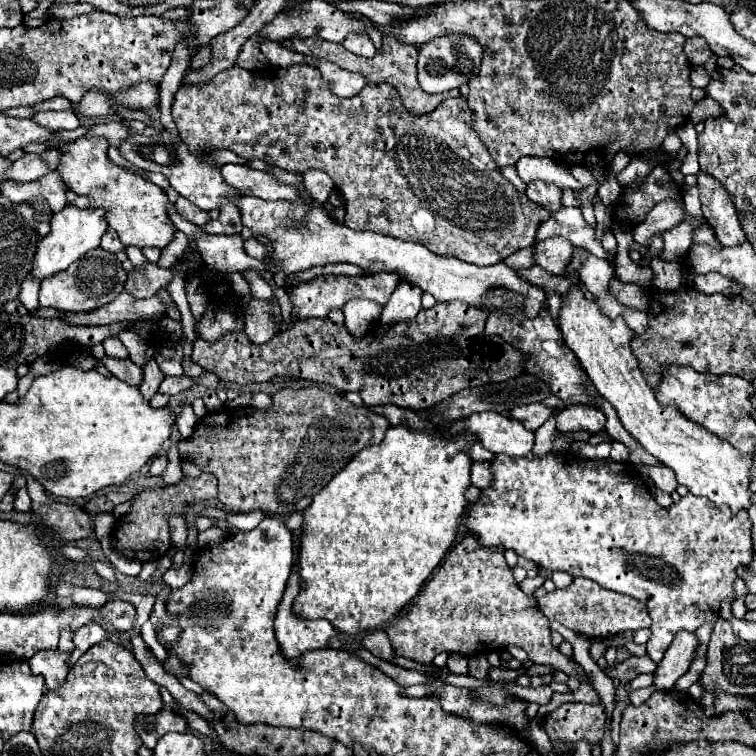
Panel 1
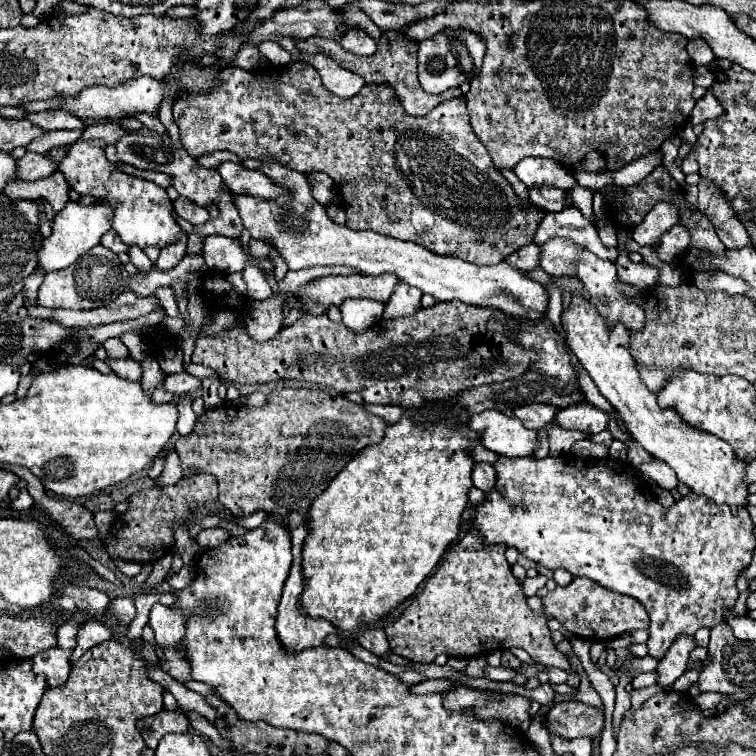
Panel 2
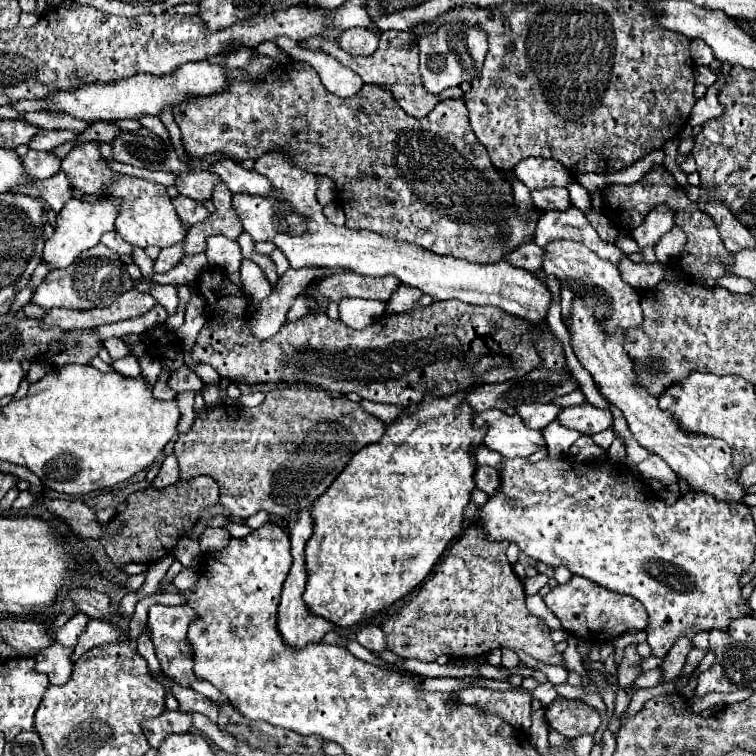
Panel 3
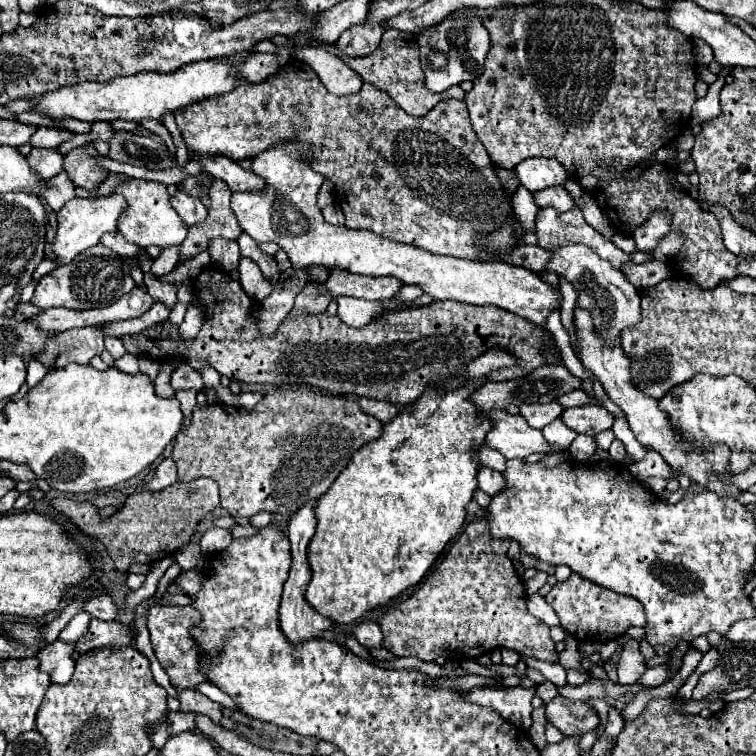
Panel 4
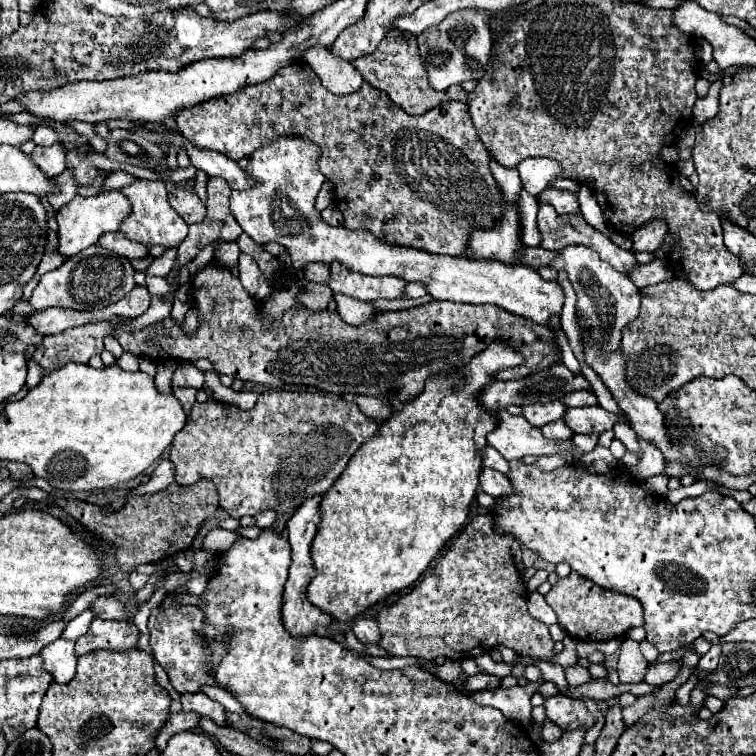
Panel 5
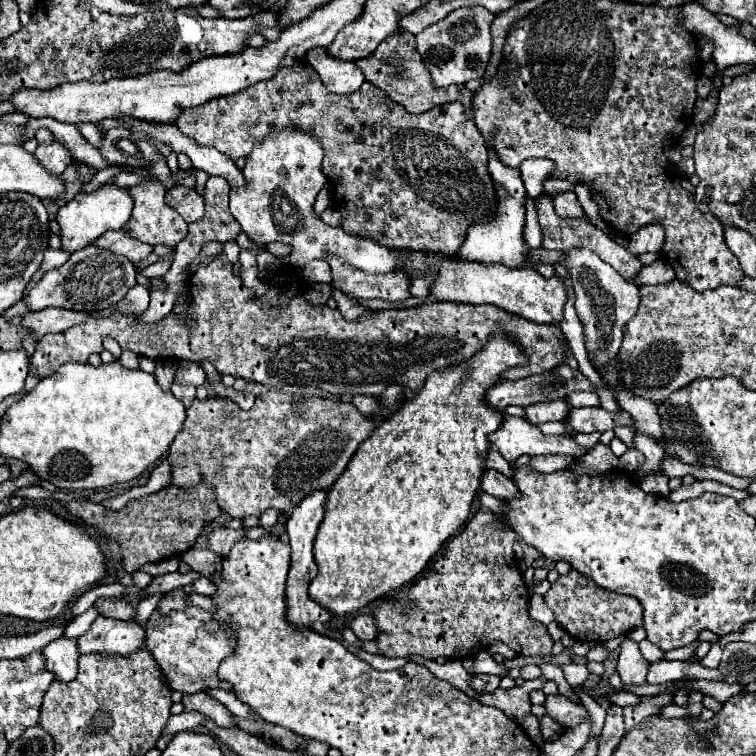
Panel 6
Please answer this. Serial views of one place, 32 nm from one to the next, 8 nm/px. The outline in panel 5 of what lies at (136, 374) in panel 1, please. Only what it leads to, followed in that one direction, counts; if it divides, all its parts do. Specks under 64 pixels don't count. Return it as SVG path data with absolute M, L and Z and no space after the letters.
M124 352L122 358L116 360L116 364L122 366L124 370L128 370L128 372L136 372L136 370L138 370L138 356L134 356L134 354L130 354L130 352Z

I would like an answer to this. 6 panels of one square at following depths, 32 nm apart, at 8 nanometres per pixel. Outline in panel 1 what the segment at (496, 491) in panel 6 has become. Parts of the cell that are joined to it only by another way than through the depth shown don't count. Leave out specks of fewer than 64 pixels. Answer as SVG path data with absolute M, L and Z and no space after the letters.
M474 462L472 464L472 484L480 490L486 490L492 486L492 468L490 462Z

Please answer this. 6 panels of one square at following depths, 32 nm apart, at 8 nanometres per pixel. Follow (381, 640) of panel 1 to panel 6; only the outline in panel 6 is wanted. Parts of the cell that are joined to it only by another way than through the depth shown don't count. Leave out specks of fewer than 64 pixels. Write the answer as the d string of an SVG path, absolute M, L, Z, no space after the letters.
M358 614L348 622L350 630L360 638L360 640L374 640L376 638L376 626L370 614Z

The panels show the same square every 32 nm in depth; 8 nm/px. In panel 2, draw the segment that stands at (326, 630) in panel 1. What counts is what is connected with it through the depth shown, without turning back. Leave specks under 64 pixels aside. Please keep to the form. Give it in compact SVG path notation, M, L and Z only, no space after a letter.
M304 516L302 524L290 530L294 562L292 562L292 568L290 568L290 576L288 576L288 580L284 582L284 592L282 592L282 600L280 600L280 604L278 604L278 616L276 616L276 632L278 632L278 638L280 638L280 642L282 642L290 652L300 652L300 650L310 648L310 646L320 646L320 644L324 644L324 638L334 632L334 626L332 626L328 620L324 620L324 618L310 618L310 616L302 610L302 604L300 604L300 594L302 594L302 590L304 590L302 546L304 546L304 540L306 540L308 534L310 534L308 518Z

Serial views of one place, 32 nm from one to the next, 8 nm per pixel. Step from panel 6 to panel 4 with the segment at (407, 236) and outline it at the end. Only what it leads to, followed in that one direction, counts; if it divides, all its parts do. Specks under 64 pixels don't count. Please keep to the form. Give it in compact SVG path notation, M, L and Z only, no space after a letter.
M292 60L260 84L244 82L244 86L238 86L232 94L222 94L220 98L208 98L208 102L196 102L196 106L176 110L174 118L188 148L222 154L236 162L252 158L256 152L282 140L310 144L314 150L314 170L336 186L336 202L346 216L346 228L372 230L382 238L412 244L432 254L492 260L472 254L472 234L496 230L496 226L506 222L512 210L510 198L504 194L494 174L492 160L472 130L466 104L460 100L440 102L426 116L410 116L386 92L372 84L362 84L360 92L352 96L334 96L322 86L318 74L306 62Z

